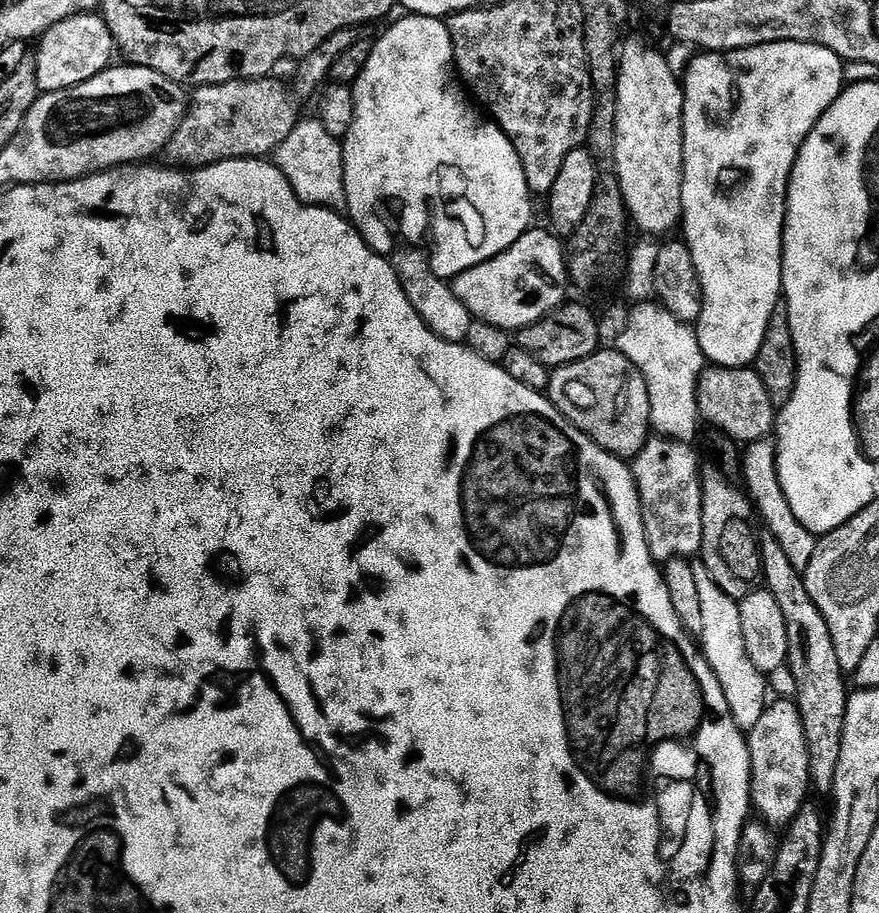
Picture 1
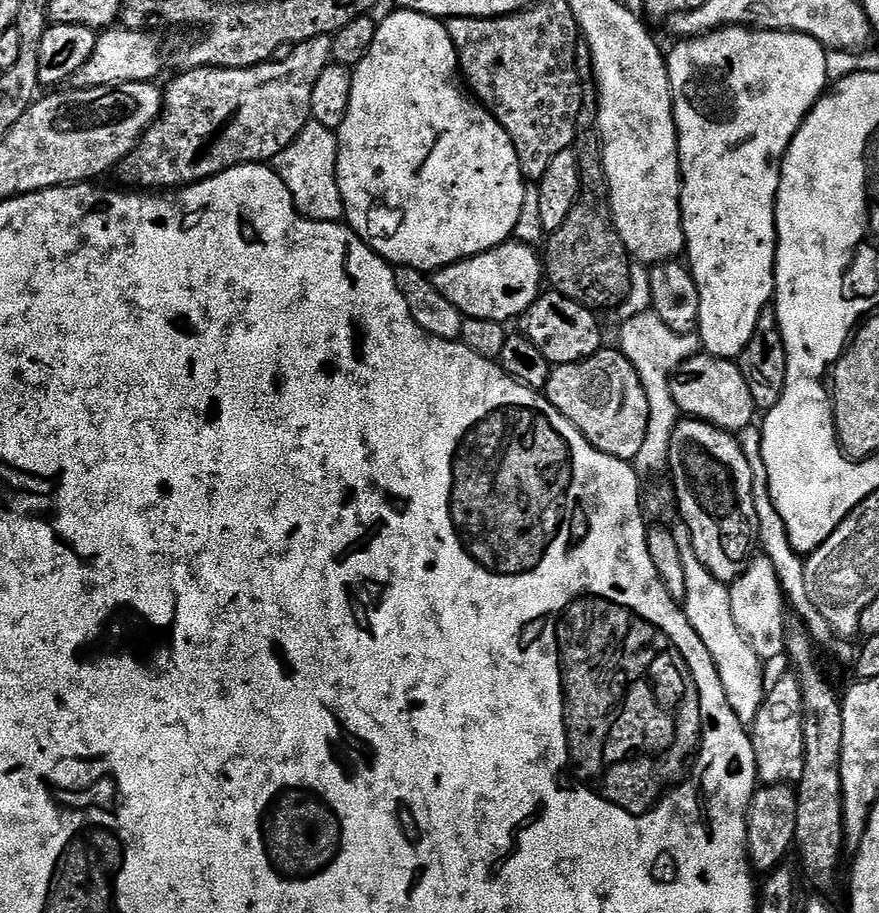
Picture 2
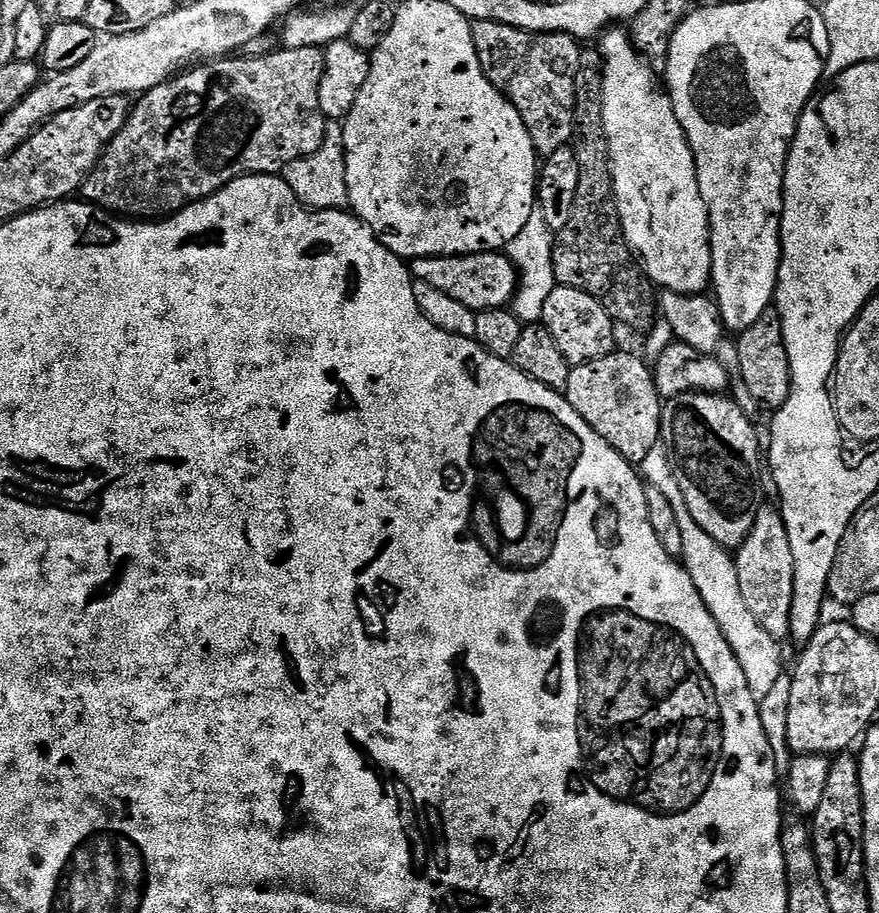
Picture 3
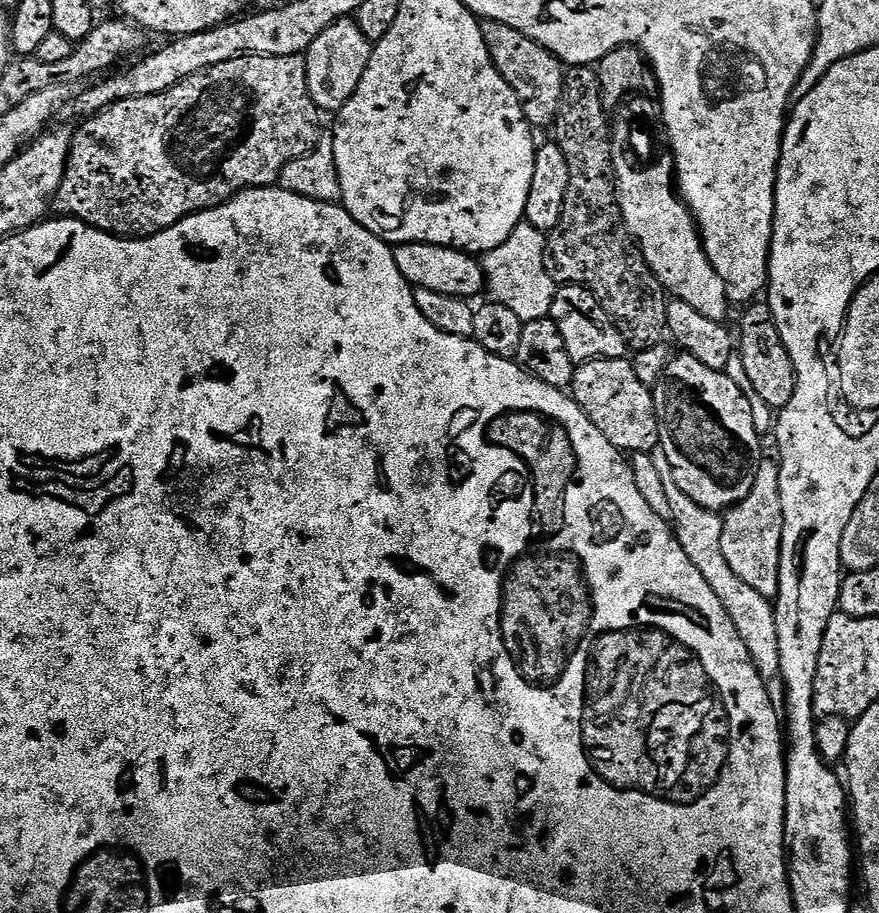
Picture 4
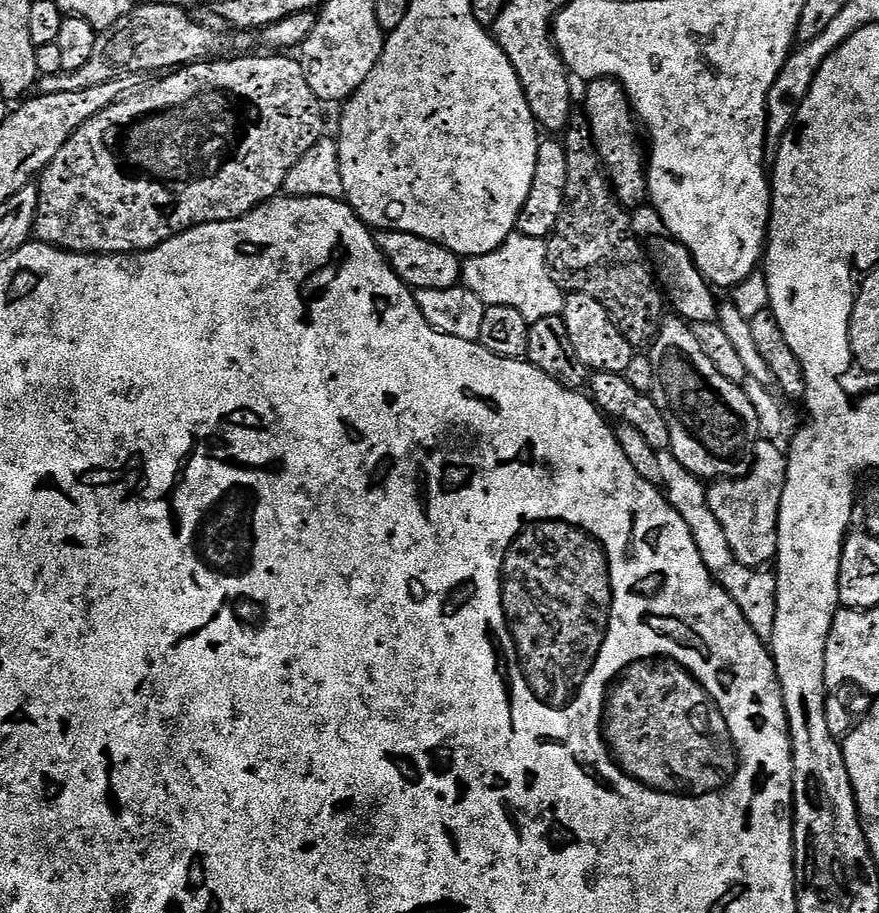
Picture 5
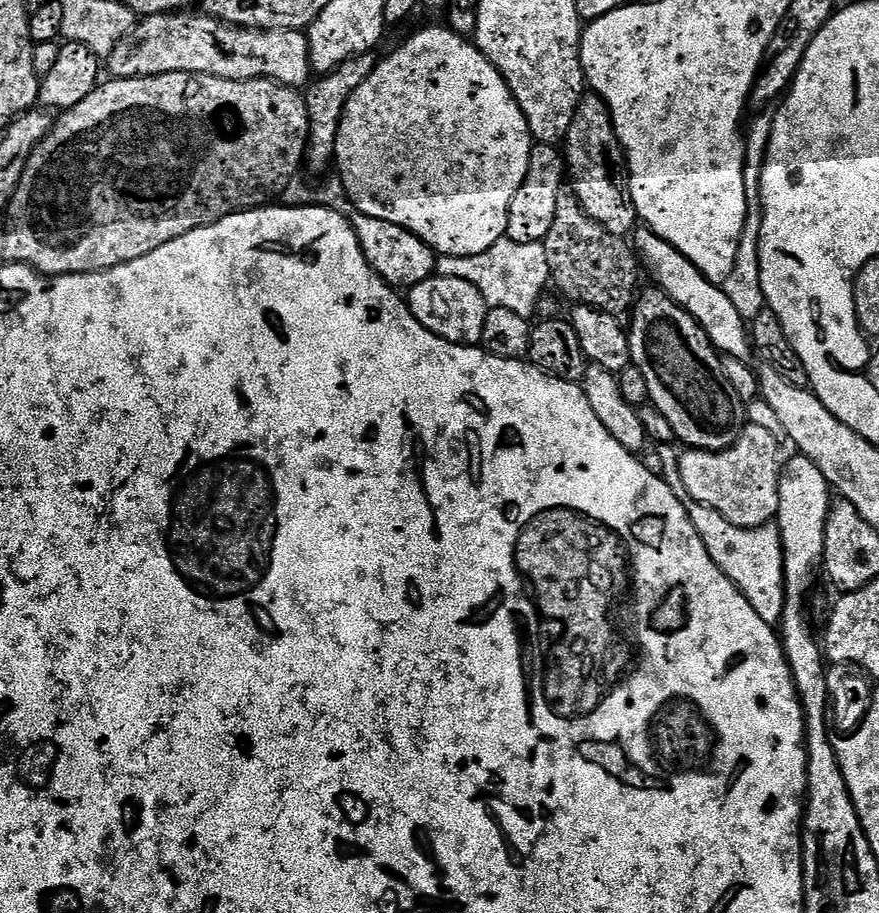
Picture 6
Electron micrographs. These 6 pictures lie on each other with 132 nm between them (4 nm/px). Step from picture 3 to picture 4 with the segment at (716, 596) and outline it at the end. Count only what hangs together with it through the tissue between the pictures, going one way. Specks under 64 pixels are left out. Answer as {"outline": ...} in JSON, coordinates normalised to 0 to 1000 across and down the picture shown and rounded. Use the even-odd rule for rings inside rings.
{"outline":[[[758,528],[758,550],[763,568],[767,571],[767,586],[774,593],[776,602],[794,620],[794,629],[808,637],[808,646],[817,651],[824,667],[830,673],[849,712],[854,716],[856,724],[870,746],[886,742],[887,717],[885,716],[885,686],[879,658],[870,657],[860,646],[853,646],[835,624],[830,624],[830,616],[826,616],[826,607],[821,607],[823,568],[813,561],[795,556],[788,548],[780,545],[771,532],[771,528]]]}

